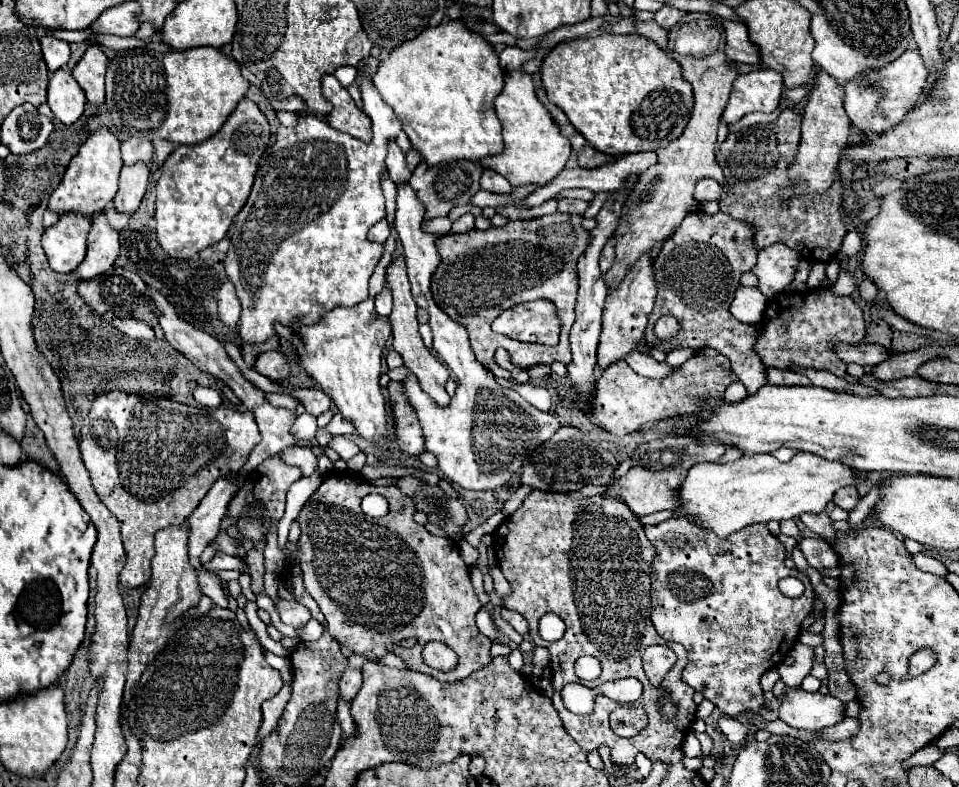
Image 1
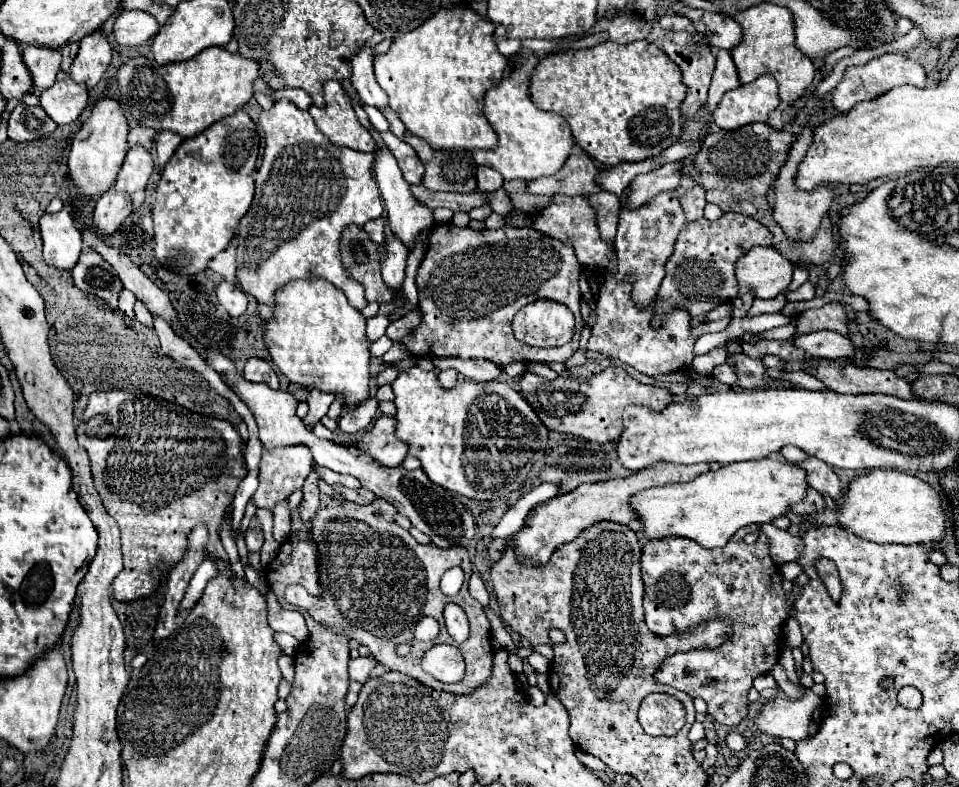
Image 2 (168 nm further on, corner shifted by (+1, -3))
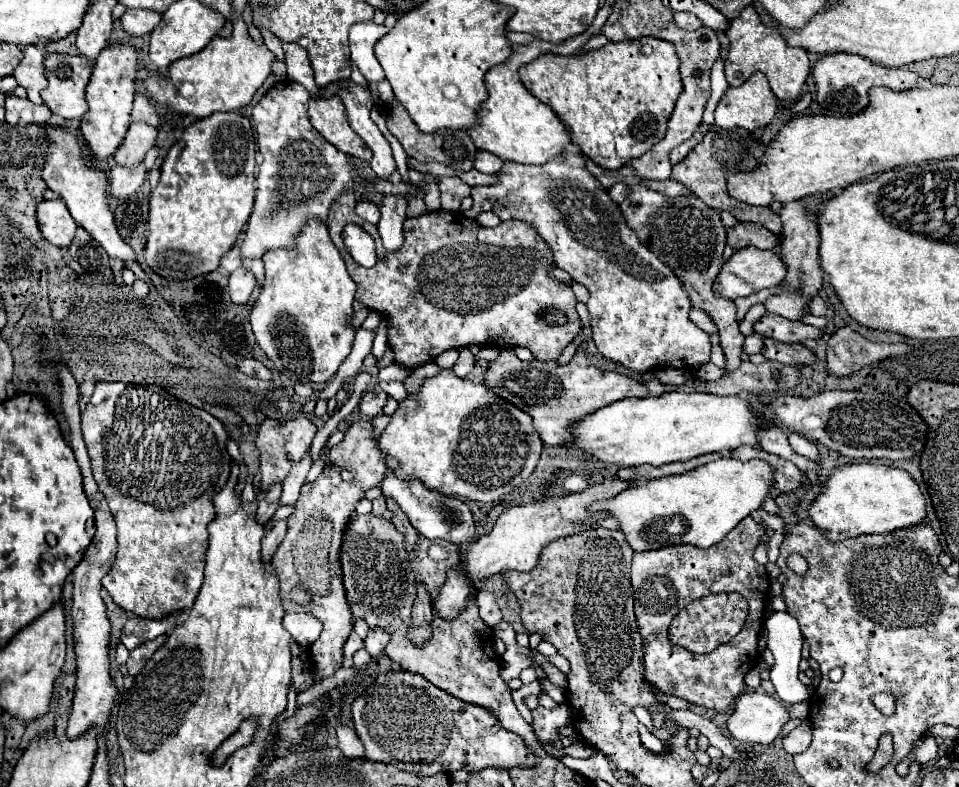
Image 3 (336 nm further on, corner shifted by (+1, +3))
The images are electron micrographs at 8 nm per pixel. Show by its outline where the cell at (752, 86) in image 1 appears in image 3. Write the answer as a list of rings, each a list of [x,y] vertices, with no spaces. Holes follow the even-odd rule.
[[[754,72],[742,86],[728,88],[716,106],[716,124],[724,130],[742,126],[754,130],[766,126],[776,114],[778,98],[768,88],[768,78]]]

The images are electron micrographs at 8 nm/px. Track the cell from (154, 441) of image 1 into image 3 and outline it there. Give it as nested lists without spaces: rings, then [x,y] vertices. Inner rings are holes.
[[[98,382],[94,386],[94,394],[86,406],[86,410],[82,412],[82,434],[84,434],[84,442],[92,460],[92,472],[94,472],[94,480],[100,486],[100,492],[104,494],[110,512],[116,520],[118,526],[118,554],[116,554],[116,562],[112,566],[112,570],[102,578],[104,588],[110,592],[110,596],[114,598],[114,602],[128,610],[134,612],[138,616],[144,618],[162,618],[170,612],[180,612],[180,610],[188,610],[194,604],[194,598],[198,596],[198,590],[202,586],[202,576],[204,576],[204,566],[206,566],[206,548],[208,548],[208,524],[214,520],[216,510],[212,504],[214,494],[218,494],[224,484],[230,478],[230,468],[232,468],[232,458],[226,450],[228,444],[228,432],[224,428],[224,424],[214,418],[212,414],[184,402],[178,400],[176,396],[172,396],[170,392],[166,392],[164,388],[156,386],[156,384],[124,384],[124,382]]]

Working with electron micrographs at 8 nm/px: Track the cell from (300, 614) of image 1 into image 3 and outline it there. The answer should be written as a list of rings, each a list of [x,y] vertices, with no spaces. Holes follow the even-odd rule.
[[[304,612],[286,614],[282,624],[302,648],[308,648],[308,644],[312,644],[312,640],[316,640],[320,636],[320,632],[322,632],[320,620],[316,620],[310,614],[304,614]]]

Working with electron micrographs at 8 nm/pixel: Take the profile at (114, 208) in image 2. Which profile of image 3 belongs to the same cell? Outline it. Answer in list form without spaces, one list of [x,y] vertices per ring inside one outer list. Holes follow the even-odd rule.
[[[114,164],[110,168],[110,196],[116,200],[126,200],[140,190],[146,180],[144,164],[136,164],[136,168],[120,168]]]

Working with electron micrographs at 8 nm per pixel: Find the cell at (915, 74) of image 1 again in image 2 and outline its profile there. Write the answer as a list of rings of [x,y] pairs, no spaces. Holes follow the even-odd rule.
[[[884,54],[884,56],[878,56],[862,66],[848,66],[840,84],[836,88],[830,90],[830,96],[832,96],[832,106],[846,114],[850,112],[858,102],[864,102],[864,100],[872,100],[872,98],[878,98],[880,94],[888,92],[890,88],[894,86],[904,86],[904,84],[910,84],[910,86],[918,86],[918,88],[924,88],[926,86],[926,72],[924,68],[906,58],[906,56],[900,56],[900,54]]]

